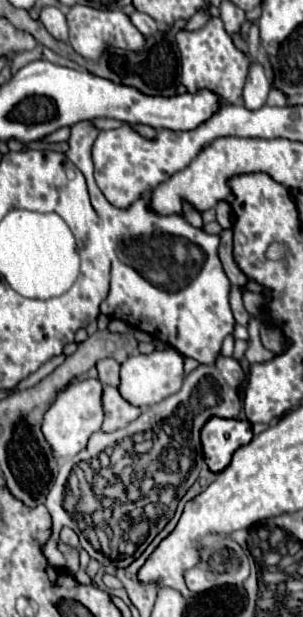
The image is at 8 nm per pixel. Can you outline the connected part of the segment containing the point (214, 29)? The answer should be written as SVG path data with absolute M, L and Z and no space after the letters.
M212 17L198 31L180 29L176 33L176 47L180 53L180 65L182 65L180 81L188 89L188 93L208 89L218 95L220 105L238 105L252 59L244 55L240 49L236 49L232 41L226 41L226 39L228 39L226 29L220 17Z

